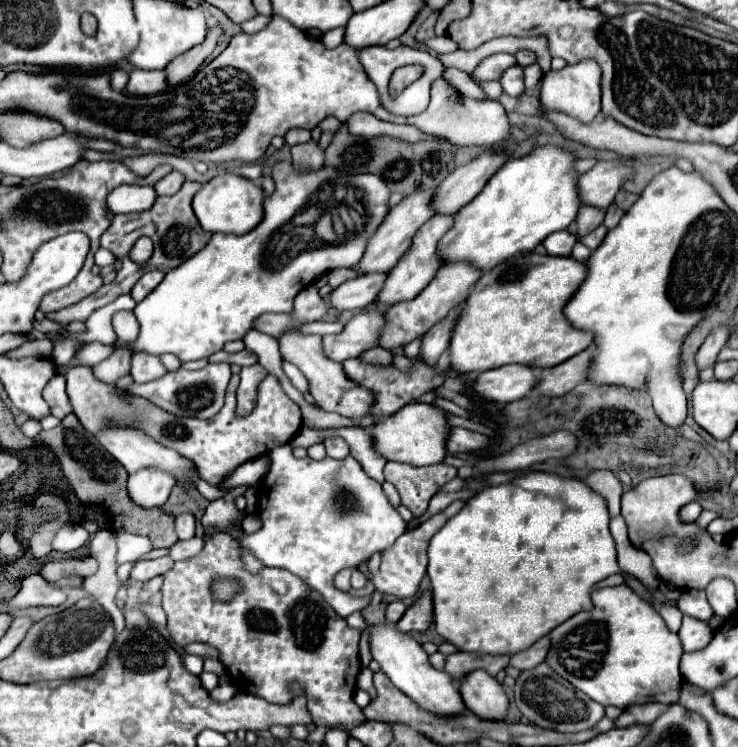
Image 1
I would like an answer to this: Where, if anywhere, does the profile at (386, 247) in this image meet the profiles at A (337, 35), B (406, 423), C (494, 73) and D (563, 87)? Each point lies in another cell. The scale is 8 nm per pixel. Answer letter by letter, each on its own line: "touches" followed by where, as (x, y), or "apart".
A: apart
B: apart
C: apart
D: apart

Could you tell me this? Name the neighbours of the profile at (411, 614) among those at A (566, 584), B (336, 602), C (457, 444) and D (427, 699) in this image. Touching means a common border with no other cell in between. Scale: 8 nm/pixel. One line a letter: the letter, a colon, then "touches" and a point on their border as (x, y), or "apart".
A: touches (431, 607)
B: apart
C: apart
D: touches (402, 630)

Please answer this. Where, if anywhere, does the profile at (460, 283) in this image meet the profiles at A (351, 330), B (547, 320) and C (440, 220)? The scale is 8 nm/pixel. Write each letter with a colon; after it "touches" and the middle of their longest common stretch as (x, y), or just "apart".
A: touches (383, 330)
B: touches (472, 287)
C: touches (421, 290)

